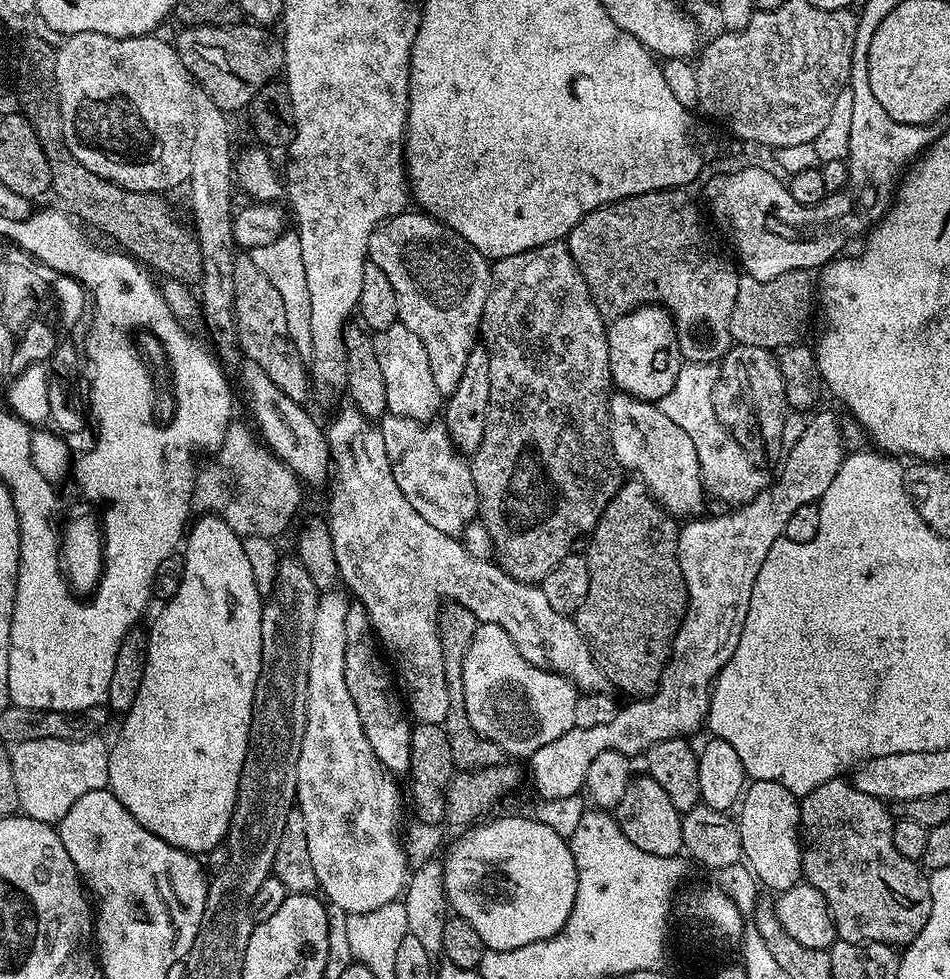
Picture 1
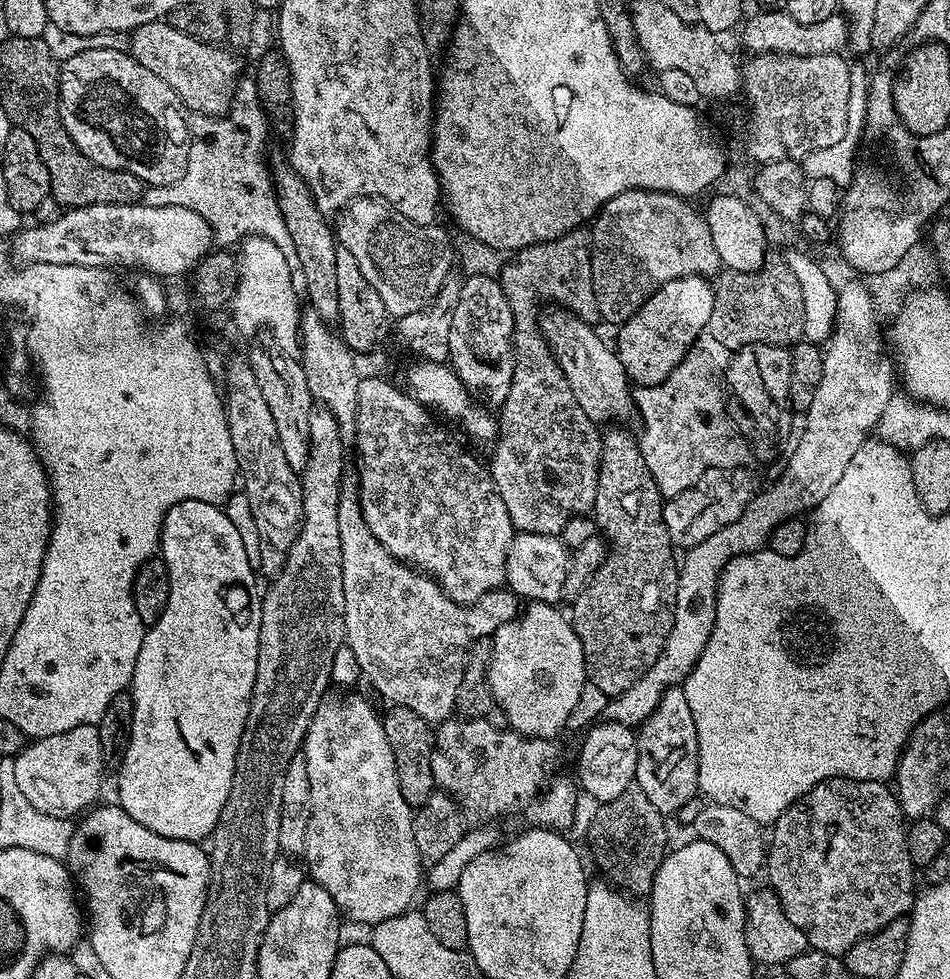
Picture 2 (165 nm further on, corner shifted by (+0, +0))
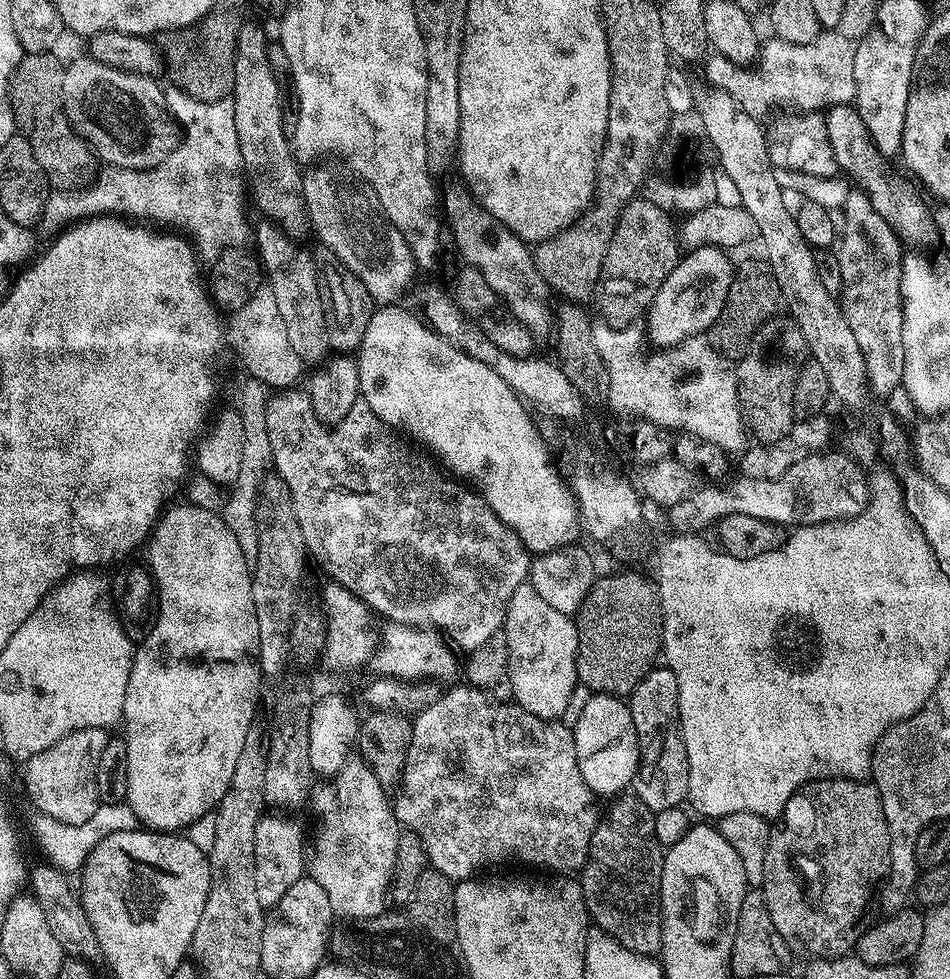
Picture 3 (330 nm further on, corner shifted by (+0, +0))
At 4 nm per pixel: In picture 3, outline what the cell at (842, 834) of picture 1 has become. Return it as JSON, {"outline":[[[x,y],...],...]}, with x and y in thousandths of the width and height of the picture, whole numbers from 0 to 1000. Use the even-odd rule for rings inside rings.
{"outline":[[[883,795],[856,797],[855,800],[846,802],[842,808],[832,814],[827,819],[827,823],[822,827],[819,837],[816,839],[815,845],[808,852],[806,889],[804,890],[802,910],[804,920],[806,921],[806,930],[811,934],[811,942],[815,942],[815,950],[819,950],[819,954],[823,954],[823,958],[828,962],[831,969],[835,973],[843,972],[846,979],[877,981],[879,977],[892,977],[900,969],[905,955],[916,947],[916,939],[914,940],[914,934],[911,930],[917,925],[918,918],[921,915],[923,918],[924,904],[935,894],[936,870],[937,852],[935,851],[935,841],[931,835],[928,819],[926,818],[926,812],[921,801],[903,797],[886,797]]]}

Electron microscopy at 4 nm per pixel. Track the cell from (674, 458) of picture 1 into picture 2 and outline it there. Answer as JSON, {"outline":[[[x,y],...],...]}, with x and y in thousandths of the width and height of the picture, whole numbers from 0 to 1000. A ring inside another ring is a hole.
{"outline":[[[588,313],[578,316],[573,324],[567,324],[568,341],[577,351],[581,365],[589,371],[592,382],[608,415],[613,415],[615,422],[628,435],[636,435],[641,431],[657,431],[655,429],[663,423],[665,425],[667,421],[667,396],[652,364],[641,352],[640,355],[636,352],[635,345],[626,339],[628,336],[624,332],[609,327],[602,319],[596,319]]]}

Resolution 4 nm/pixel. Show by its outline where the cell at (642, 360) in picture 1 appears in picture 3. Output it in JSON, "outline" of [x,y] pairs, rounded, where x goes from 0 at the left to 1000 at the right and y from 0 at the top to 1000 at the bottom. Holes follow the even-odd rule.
{"outline":[[[733,251],[721,256],[717,260],[714,272],[705,276],[705,284],[693,292],[693,300],[688,300],[688,308],[682,314],[680,320],[680,343],[683,348],[687,347],[692,356],[711,355],[712,352],[735,341],[736,335],[747,333],[752,324],[760,321],[760,313],[766,303],[768,288],[773,277],[773,270],[766,267],[766,261],[755,251]]]}

